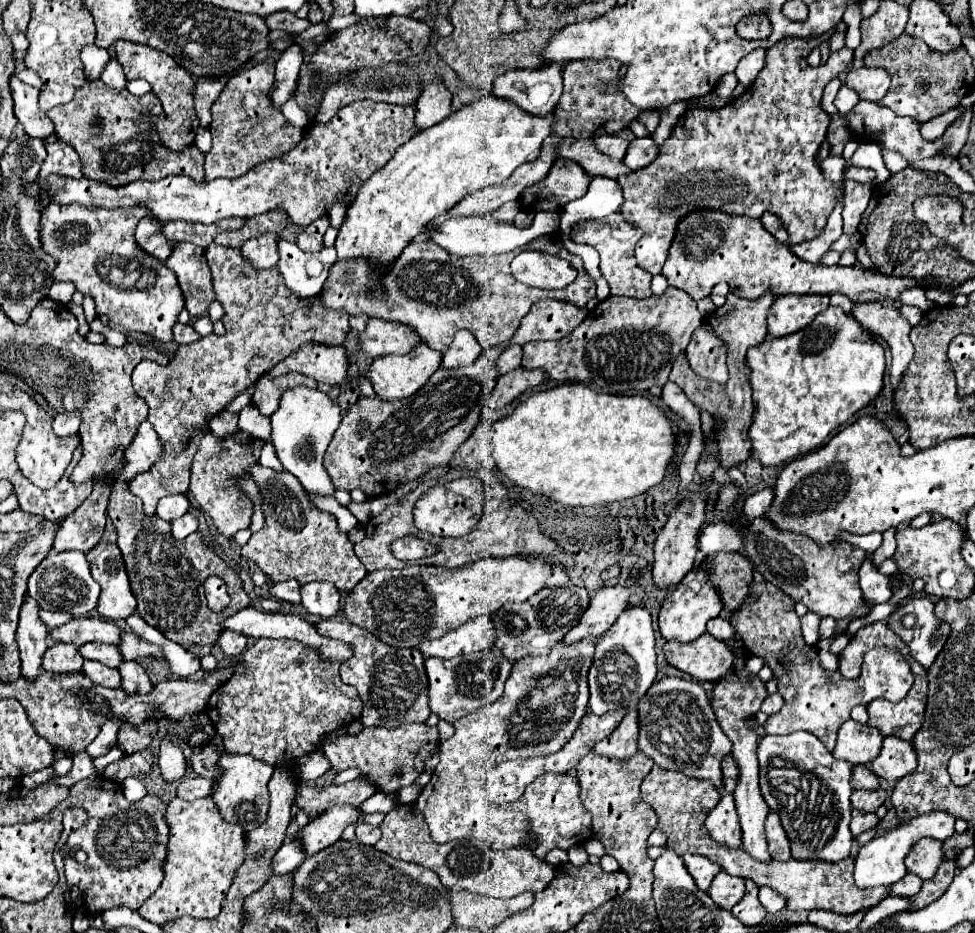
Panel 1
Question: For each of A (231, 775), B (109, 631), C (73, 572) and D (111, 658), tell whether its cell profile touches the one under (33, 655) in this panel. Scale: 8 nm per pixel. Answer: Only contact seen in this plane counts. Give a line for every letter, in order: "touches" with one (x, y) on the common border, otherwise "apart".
A: apart
B: touches (48, 635)
C: touches (34, 599)
D: apart

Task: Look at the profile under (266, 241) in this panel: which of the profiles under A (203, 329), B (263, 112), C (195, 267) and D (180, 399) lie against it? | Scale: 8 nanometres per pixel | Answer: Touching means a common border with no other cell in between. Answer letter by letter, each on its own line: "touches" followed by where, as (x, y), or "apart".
A: apart
B: apart
C: apart
D: touches (251, 263)

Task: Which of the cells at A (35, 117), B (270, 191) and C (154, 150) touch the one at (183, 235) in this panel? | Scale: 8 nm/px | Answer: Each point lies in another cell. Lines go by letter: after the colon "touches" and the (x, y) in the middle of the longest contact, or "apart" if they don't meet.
A: apart
B: touches (190, 221)
C: apart

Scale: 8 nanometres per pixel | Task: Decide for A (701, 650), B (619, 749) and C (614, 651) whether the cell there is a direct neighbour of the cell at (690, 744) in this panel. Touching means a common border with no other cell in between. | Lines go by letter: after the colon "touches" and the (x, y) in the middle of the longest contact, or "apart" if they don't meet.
A: touches (692, 678)
B: touches (638, 725)
C: touches (647, 691)

